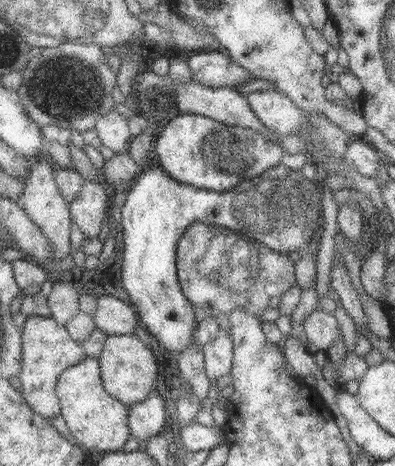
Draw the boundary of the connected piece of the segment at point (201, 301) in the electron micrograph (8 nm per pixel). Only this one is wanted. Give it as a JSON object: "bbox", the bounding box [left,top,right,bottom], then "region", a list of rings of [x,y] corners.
{"bbox":[176,222,296,326],"region":[[[194,222],[179,239],[176,268],[178,279],[187,301],[195,311],[195,323],[197,326],[205,318],[218,318],[220,314],[229,318],[233,311],[243,309],[253,313],[255,317],[261,316],[267,309],[273,309],[281,305],[283,295],[296,285],[295,263],[285,253],[275,252],[260,241],[252,241],[242,233],[231,229],[209,225],[203,222]]]}

